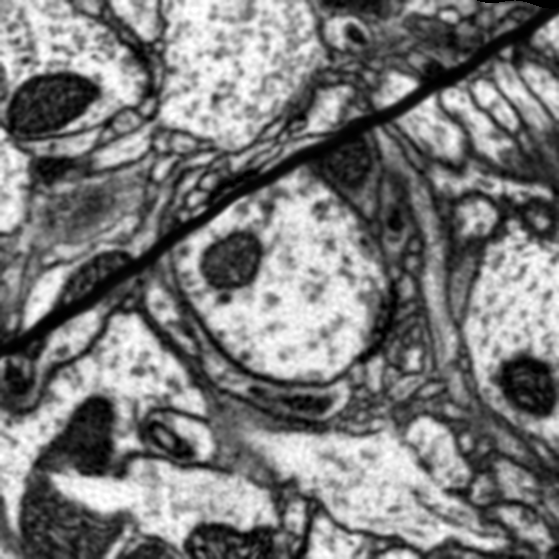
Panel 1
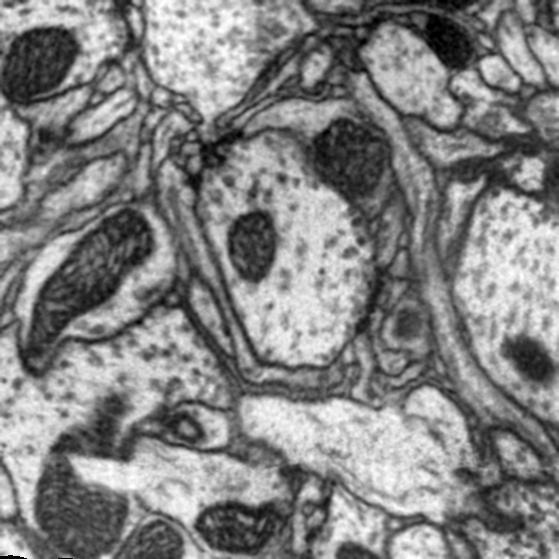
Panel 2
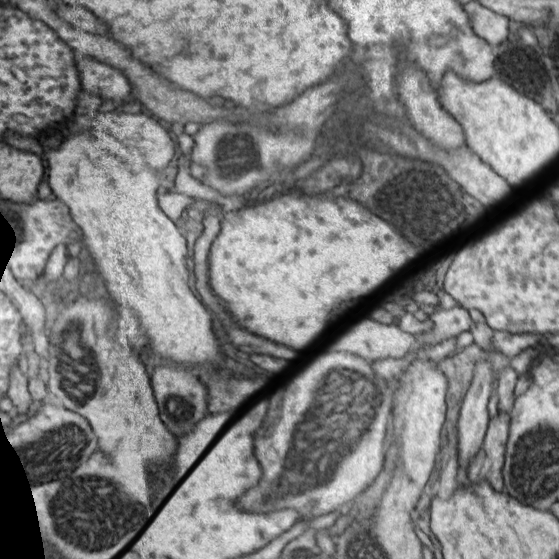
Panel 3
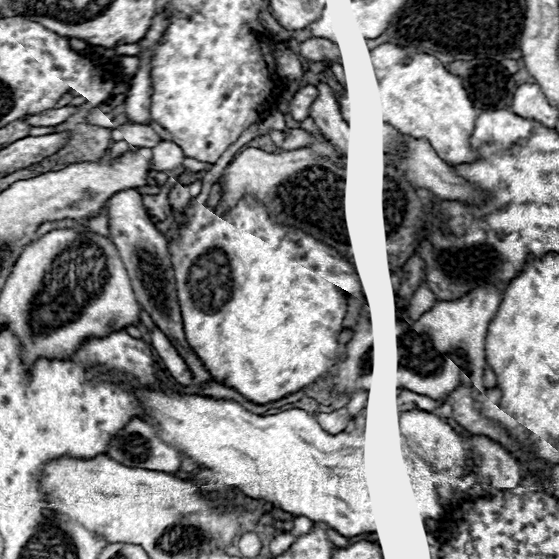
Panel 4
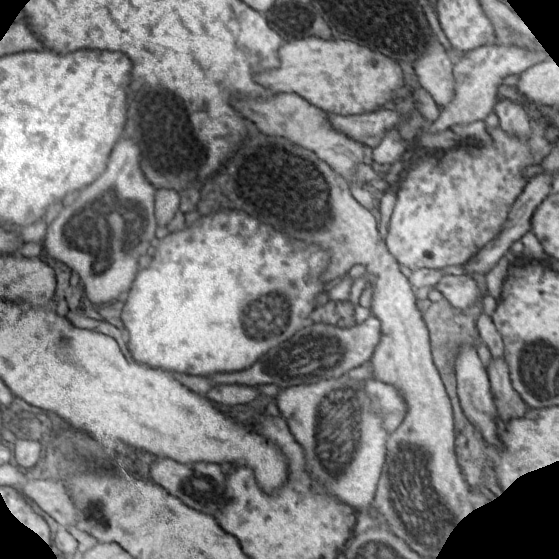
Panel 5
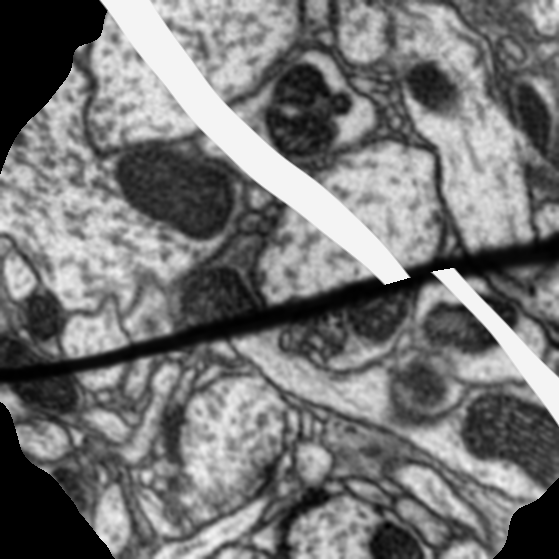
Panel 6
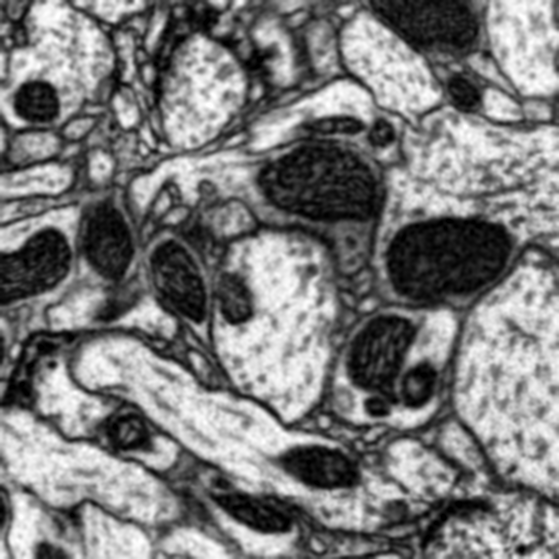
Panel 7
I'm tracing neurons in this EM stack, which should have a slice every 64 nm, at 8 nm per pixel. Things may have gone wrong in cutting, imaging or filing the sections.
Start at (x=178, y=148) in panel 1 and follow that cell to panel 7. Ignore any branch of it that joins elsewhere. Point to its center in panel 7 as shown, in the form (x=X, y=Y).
(x=124, y=105)

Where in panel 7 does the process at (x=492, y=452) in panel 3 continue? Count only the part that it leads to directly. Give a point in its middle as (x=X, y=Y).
(x=24, y=148)

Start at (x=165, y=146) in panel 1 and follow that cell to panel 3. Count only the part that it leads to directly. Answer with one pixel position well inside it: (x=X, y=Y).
(x=503, y=342)

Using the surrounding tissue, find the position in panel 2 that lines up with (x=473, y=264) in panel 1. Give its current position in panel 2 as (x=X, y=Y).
(x=462, y=228)

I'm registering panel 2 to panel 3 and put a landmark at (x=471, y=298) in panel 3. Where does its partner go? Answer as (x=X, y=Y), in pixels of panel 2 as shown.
(x=189, y=96)

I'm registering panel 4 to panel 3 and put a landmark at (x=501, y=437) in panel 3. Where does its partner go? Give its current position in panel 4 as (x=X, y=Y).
(x=16, y=126)

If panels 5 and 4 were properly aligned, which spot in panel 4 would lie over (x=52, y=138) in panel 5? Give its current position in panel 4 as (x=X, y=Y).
(x=545, y=360)

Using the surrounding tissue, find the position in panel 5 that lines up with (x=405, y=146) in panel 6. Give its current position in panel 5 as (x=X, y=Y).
(x=127, y=333)

